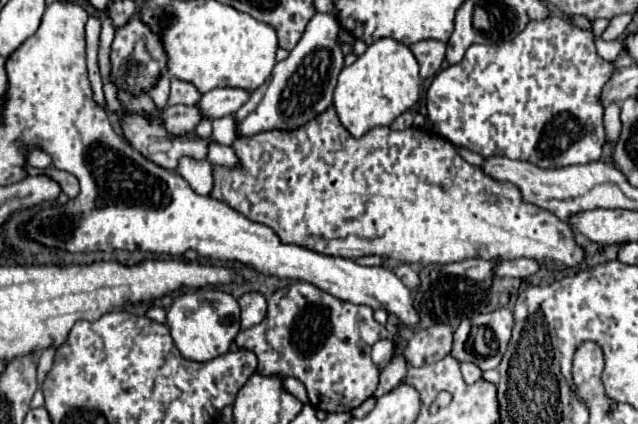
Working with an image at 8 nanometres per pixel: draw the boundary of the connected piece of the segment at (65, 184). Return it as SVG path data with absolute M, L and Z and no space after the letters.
M27 167L27 173L29 173L29 175L47 175L47 177L51 177L53 181L59 183L61 191L67 193L67 197L71 197L71 199L79 193L79 183L77 183L77 179L75 179L71 173L67 173L67 171L59 171L59 169L53 169L53 167L47 167L47 169Z

